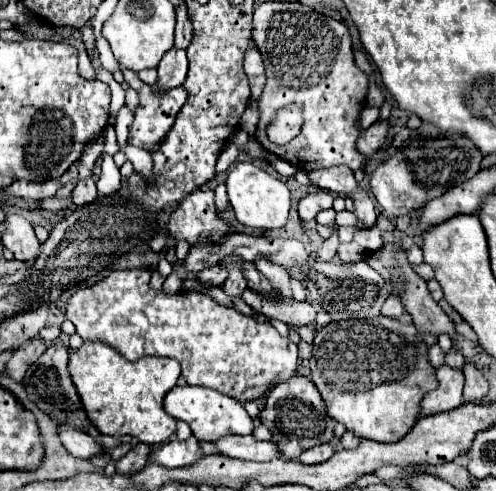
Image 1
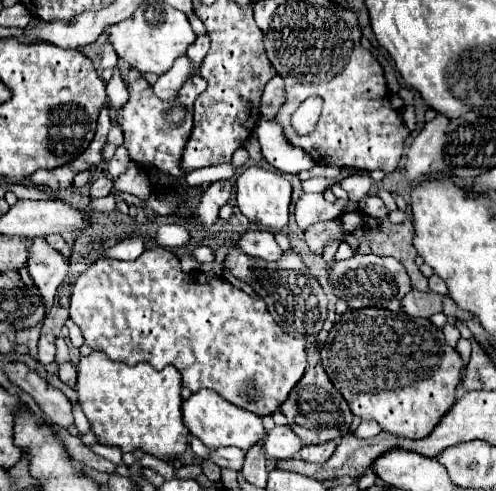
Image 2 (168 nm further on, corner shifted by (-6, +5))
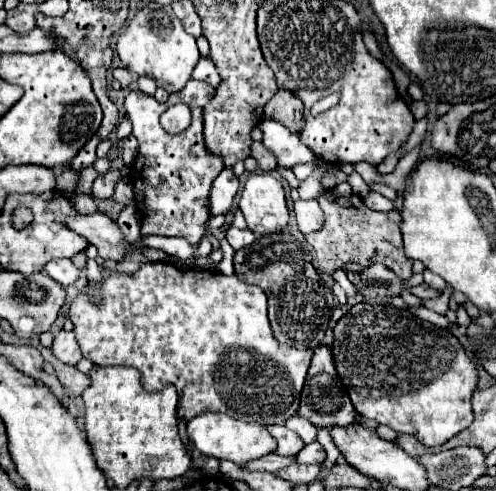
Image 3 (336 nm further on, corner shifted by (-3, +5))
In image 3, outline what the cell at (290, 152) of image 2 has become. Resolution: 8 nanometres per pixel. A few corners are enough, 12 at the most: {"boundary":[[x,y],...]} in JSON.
{"boundary":[[263,119],[263,145],[279,165],[293,167],[315,159],[285,125]]}

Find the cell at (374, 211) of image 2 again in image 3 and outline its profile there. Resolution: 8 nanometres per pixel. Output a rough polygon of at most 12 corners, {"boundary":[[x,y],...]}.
{"boundary":[[369,193],[363,201],[373,211],[391,211],[393,201],[379,193]]}

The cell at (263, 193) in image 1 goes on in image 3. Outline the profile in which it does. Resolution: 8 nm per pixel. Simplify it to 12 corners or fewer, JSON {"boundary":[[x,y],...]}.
{"boundary":[[253,173],[239,209],[255,235],[283,231],[285,189],[269,173]]}

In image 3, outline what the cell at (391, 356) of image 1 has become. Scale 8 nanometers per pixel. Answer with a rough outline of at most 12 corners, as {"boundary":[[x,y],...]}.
{"boundary":[[359,303],[331,347],[359,415],[425,447],[471,425],[449,331]]}

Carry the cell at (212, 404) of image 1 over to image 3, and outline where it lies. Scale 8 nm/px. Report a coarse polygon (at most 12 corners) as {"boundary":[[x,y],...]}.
{"boundary":[[223,413],[187,423],[203,455],[247,465],[277,447],[265,425]]}

